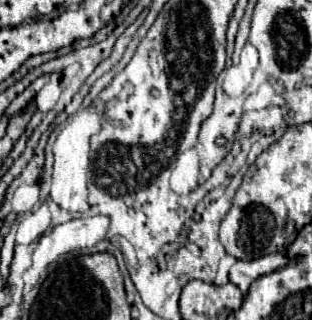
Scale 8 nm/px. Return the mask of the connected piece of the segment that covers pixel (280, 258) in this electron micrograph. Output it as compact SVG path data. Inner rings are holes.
M273 253L273 255L265 255L261 259L255 261L237 261L231 269L229 269L229 281L233 285L237 285L241 289L243 295L247 295L251 283L267 273L273 273L277 269L281 269L285 263L289 263L285 253Z

